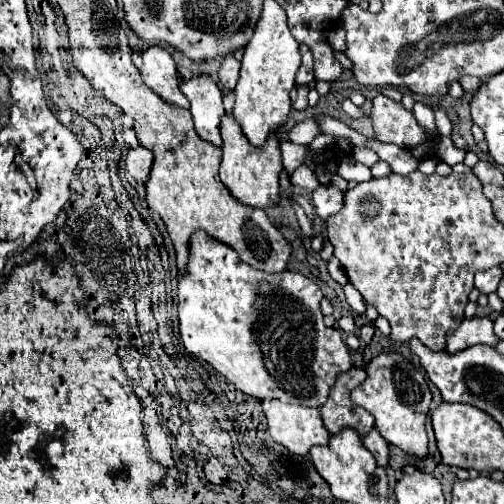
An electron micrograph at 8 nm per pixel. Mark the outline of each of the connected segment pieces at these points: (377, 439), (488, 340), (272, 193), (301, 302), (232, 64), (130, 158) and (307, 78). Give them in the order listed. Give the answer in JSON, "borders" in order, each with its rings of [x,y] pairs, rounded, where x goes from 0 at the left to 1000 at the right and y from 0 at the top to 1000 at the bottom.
{"borders":[[[[736,853],[732,865],[720,873],[720,881],[744,905],[744,913],[748,913],[752,925],[764,929],[772,921],[772,885],[764,881],[764,873],[752,865],[748,853]]],[[[942,627],[942,631],[923,631],[911,651],[887,667],[887,690],[883,698],[915,698],[919,690],[942,687],[942,683],[966,683],[982,687],[990,671],[978,659],[978,639],[962,627]]],[[[450,226],[438,238],[442,254],[438,254],[438,270],[442,270],[442,317],[438,317],[438,333],[435,333],[435,349],[438,361],[446,365],[446,373],[454,373],[458,389],[466,389],[466,397],[474,397],[486,409],[498,413],[534,413],[554,405],[558,389],[554,389],[554,345],[562,337],[558,325],[558,298],[554,298],[554,282],[546,270],[534,270],[530,282],[518,294],[502,294],[474,246],[466,242],[466,234],[458,226]]],[[[407,460],[383,464],[371,532],[367,548],[355,544],[355,651],[367,694],[407,714],[462,758],[470,774],[514,798],[558,794],[569,802],[637,810],[669,746],[700,726],[700,710],[688,683],[677,675],[677,655],[645,651],[641,643],[633,567],[593,540],[565,536],[558,544],[530,544],[506,536],[482,524],[462,492],[415,472]]],[[[450,111],[442,115],[442,127],[438,127],[438,139],[435,139],[435,163],[442,167],[446,179],[466,179],[466,167],[474,159],[474,139],[478,139],[478,123],[466,119],[462,111]]],[[[272,294],[272,298],[256,298],[252,313],[248,313],[248,333],[252,341],[280,365],[292,361],[292,349],[300,341],[300,325],[304,325],[304,306],[292,294]]],[[[597,87],[597,135],[589,139],[589,171],[613,171],[621,163],[621,111],[609,91]]]]}

